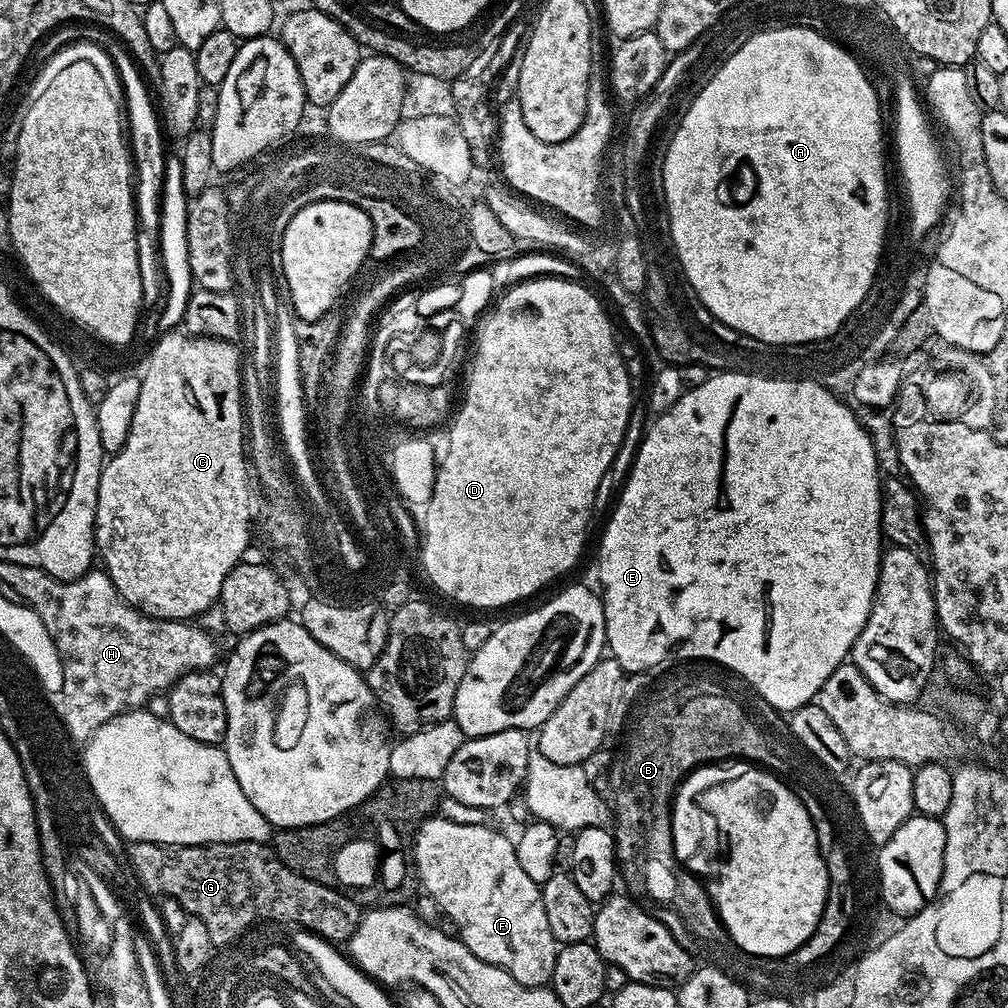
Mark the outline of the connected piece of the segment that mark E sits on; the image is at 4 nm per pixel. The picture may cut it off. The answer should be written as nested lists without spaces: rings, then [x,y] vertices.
[[[717,371],[709,375],[702,386],[694,386],[684,390],[681,396],[668,410],[657,415],[654,422],[648,428],[648,433],[644,436],[644,441],[640,444],[640,449],[636,452],[636,461],[632,464],[632,469],[628,472],[628,481],[624,484],[624,489],[620,492],[620,501],[616,504],[616,509],[612,512],[612,517],[608,520],[608,525],[604,528],[604,537],[600,540],[600,558],[598,565],[601,570],[602,603],[604,605],[604,621],[606,622],[606,648],[611,659],[617,660],[625,670],[625,673],[647,672],[649,668],[659,664],[667,665],[672,661],[710,661],[718,662],[721,669],[737,672],[766,703],[772,708],[777,708],[783,714],[791,714],[795,708],[800,708],[803,704],[811,704],[815,701],[818,690],[830,674],[842,663],[849,659],[854,642],[858,634],[866,626],[866,618],[872,609],[872,599],[876,593],[876,583],[880,573],[880,558],[882,555],[882,533],[880,525],[880,512],[883,510],[883,499],[881,495],[882,473],[876,455],[872,439],[868,437],[868,429],[860,420],[847,408],[845,401],[828,388],[813,380],[777,378],[771,380],[768,376],[758,376],[751,372],[737,371]]]

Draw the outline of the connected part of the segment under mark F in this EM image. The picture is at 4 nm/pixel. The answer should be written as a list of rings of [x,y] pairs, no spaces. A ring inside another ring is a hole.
[[[429,818],[416,829],[414,837],[414,848],[416,844],[416,872],[420,875],[420,884],[428,891],[428,896],[452,919],[452,924],[457,928],[459,939],[464,941],[465,946],[482,962],[498,966],[506,970],[520,984],[525,984],[527,988],[539,988],[547,985],[554,974],[554,962],[558,951],[558,943],[550,932],[550,925],[546,920],[546,911],[543,910],[543,898],[540,893],[541,885],[536,884],[522,871],[522,866],[516,857],[516,846],[511,839],[507,840],[500,832],[495,832],[492,828],[483,828],[480,824],[459,824],[456,820],[436,820]]]

